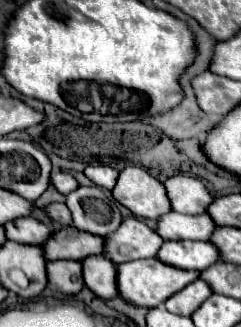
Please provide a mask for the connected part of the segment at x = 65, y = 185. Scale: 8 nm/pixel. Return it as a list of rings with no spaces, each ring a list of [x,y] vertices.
[[[58,171],[58,173],[52,173],[52,183],[56,185],[56,189],[62,193],[62,195],[68,195],[72,191],[76,191],[80,185],[78,181],[70,175],[70,173],[64,173],[64,171]]]

